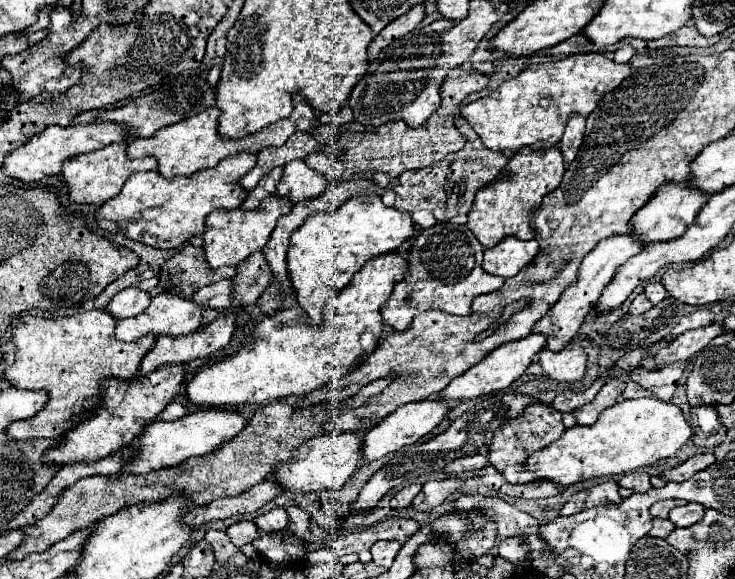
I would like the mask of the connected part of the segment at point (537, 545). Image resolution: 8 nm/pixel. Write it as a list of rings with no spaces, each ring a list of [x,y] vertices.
[[[460,495],[454,503],[456,509],[472,509],[480,507],[488,519],[498,523],[498,535],[500,537],[524,537],[526,535],[526,547],[528,551],[538,551],[542,555],[552,555],[550,545],[540,539],[540,525],[538,519],[530,517],[524,511],[518,511],[516,507],[504,503],[498,497],[484,497],[484,495]]]

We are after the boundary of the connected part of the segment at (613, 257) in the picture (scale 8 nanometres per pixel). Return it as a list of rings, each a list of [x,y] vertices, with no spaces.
[[[612,235],[602,239],[582,261],[580,271],[578,271],[578,281],[568,287],[568,291],[564,291],[564,295],[560,297],[560,303],[556,303],[556,307],[552,307],[552,311],[548,315],[544,315],[544,319],[540,319],[536,323],[536,331],[544,331],[544,335],[548,335],[548,343],[546,347],[552,351],[560,351],[566,343],[572,341],[572,337],[578,333],[580,325],[584,323],[586,315],[590,313],[590,309],[598,303],[604,287],[614,279],[614,275],[618,273],[618,269],[634,255],[638,255],[644,249],[644,241],[636,235]]]

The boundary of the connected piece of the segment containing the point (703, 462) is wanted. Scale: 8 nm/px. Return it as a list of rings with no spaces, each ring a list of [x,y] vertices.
[[[700,453],[700,455],[694,455],[690,459],[686,459],[682,465],[678,467],[672,467],[668,471],[662,471],[662,477],[666,477],[668,481],[686,481],[690,479],[694,473],[702,471],[704,467],[712,465],[716,461],[716,457],[712,453]]]

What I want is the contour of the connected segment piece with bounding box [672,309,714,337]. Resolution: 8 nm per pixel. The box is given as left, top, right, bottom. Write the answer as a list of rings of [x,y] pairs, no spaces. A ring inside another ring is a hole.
[[[702,309],[702,311],[694,311],[694,313],[688,313],[680,319],[680,323],[672,329],[672,337],[678,337],[682,335],[684,331],[688,329],[700,329],[704,325],[710,325],[714,321],[714,313],[708,311],[708,309]]]

